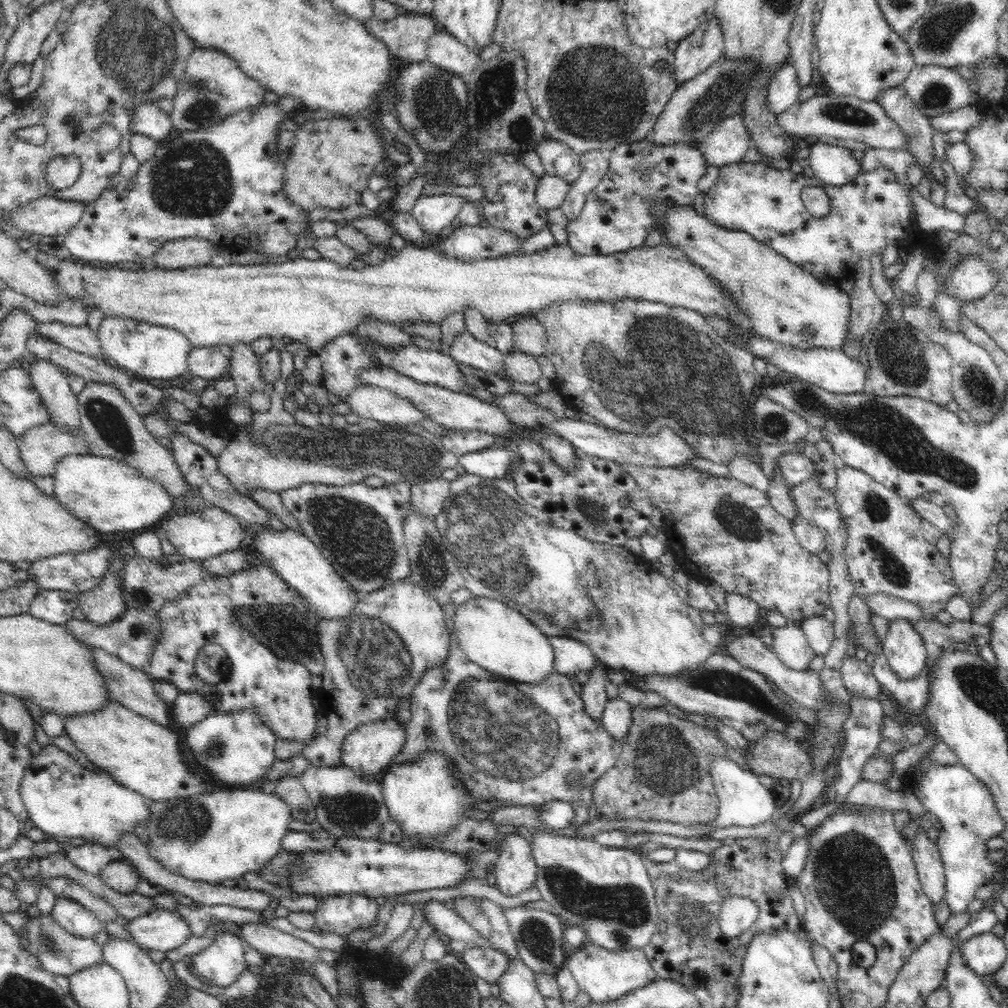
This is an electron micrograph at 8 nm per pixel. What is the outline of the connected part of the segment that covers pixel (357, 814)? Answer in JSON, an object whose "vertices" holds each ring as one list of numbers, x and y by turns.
{"vertices":[[342,764,337,767,310,765,310,768,300,774,299,779,314,805,316,820,324,830,336,838,377,839,389,816,380,783,364,780,364,777,358,776,351,768]]}

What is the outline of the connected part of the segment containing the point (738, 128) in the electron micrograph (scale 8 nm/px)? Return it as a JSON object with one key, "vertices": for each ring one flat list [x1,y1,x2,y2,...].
{"vertices":[[741,114,722,120,696,147,709,165,721,167,740,162,745,152,751,148]]}

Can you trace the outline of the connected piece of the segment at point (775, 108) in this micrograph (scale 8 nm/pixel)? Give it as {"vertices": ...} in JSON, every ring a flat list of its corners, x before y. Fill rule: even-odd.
{"vertices":[[787,63,780,67,768,88,768,107,778,116,798,101,801,88,794,66]]}

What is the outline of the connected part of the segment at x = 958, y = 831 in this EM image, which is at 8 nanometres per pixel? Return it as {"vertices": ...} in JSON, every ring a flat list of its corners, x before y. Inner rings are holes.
{"vertices":[[923,756,918,760,922,776,920,784,913,792,928,811,940,829,937,845,945,866,944,900,950,914,964,914,967,906,975,899,975,892,980,886,992,882,1000,863,991,861,985,846,989,838,998,836,1005,828,1005,822,994,806,990,791,965,766,959,762,953,765,933,764]]}

